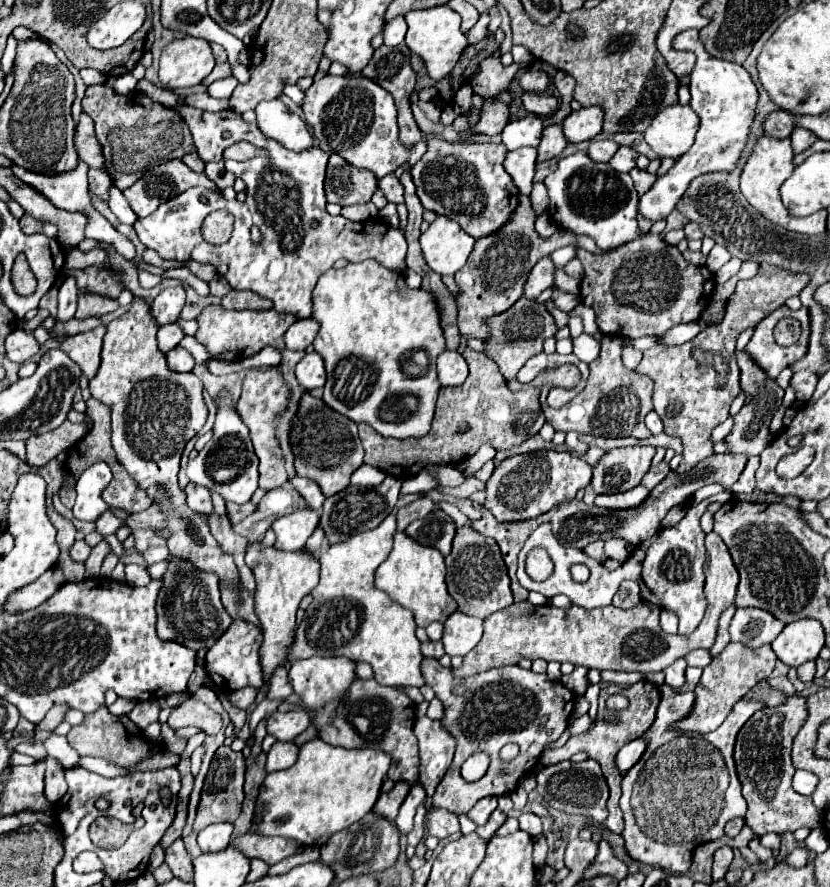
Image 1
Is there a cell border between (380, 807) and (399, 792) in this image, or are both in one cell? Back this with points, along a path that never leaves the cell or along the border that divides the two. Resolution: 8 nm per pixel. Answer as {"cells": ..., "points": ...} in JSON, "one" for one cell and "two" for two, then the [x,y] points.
{"cells":"one","points":[[391,802]]}

